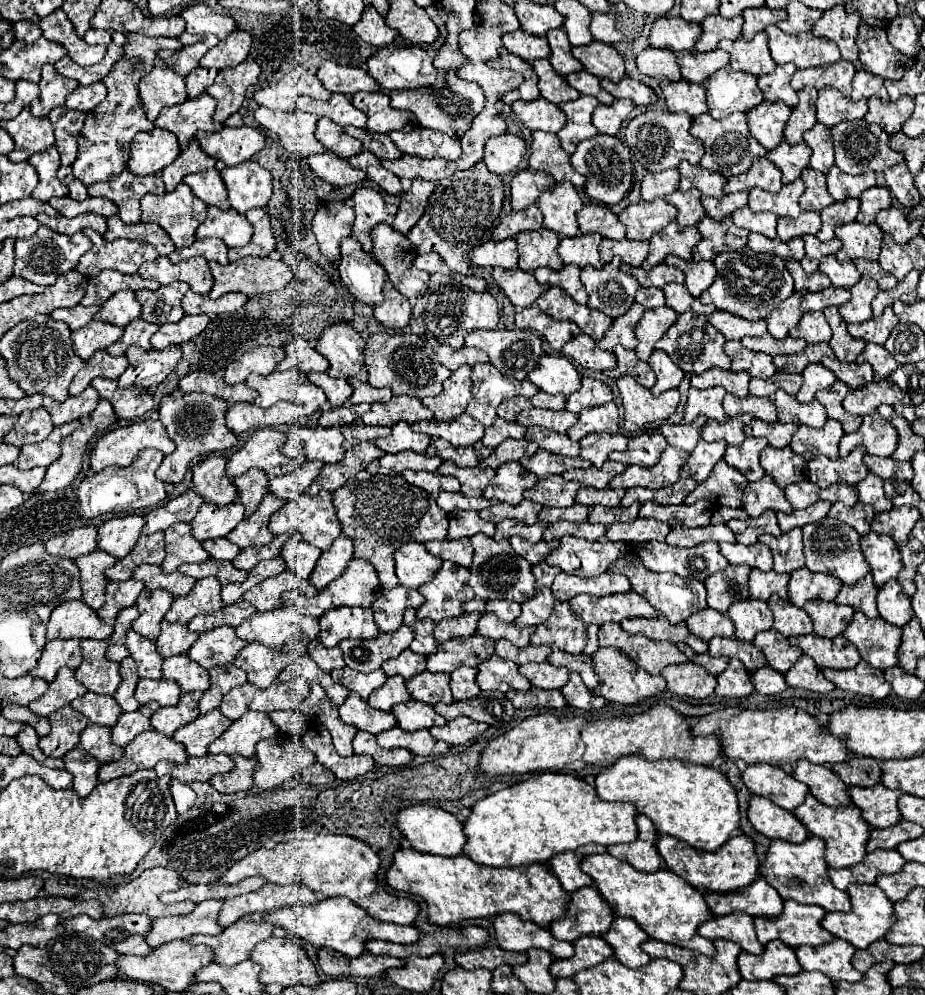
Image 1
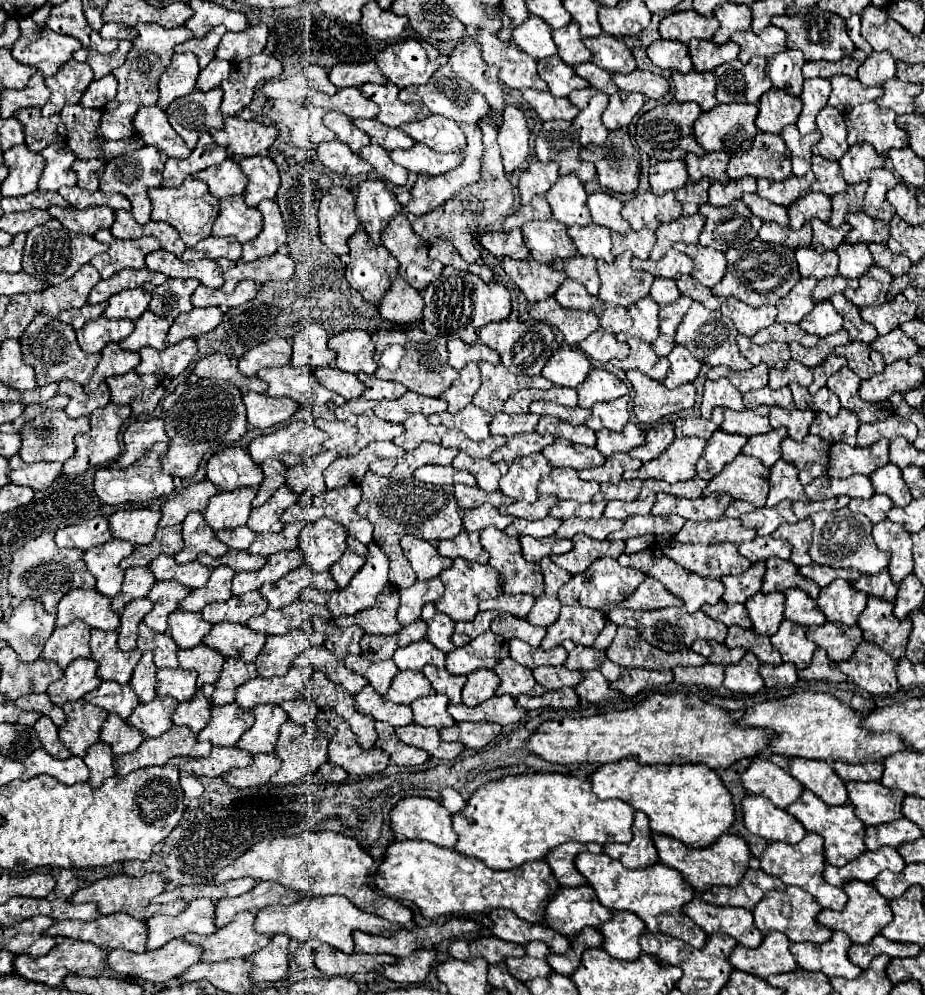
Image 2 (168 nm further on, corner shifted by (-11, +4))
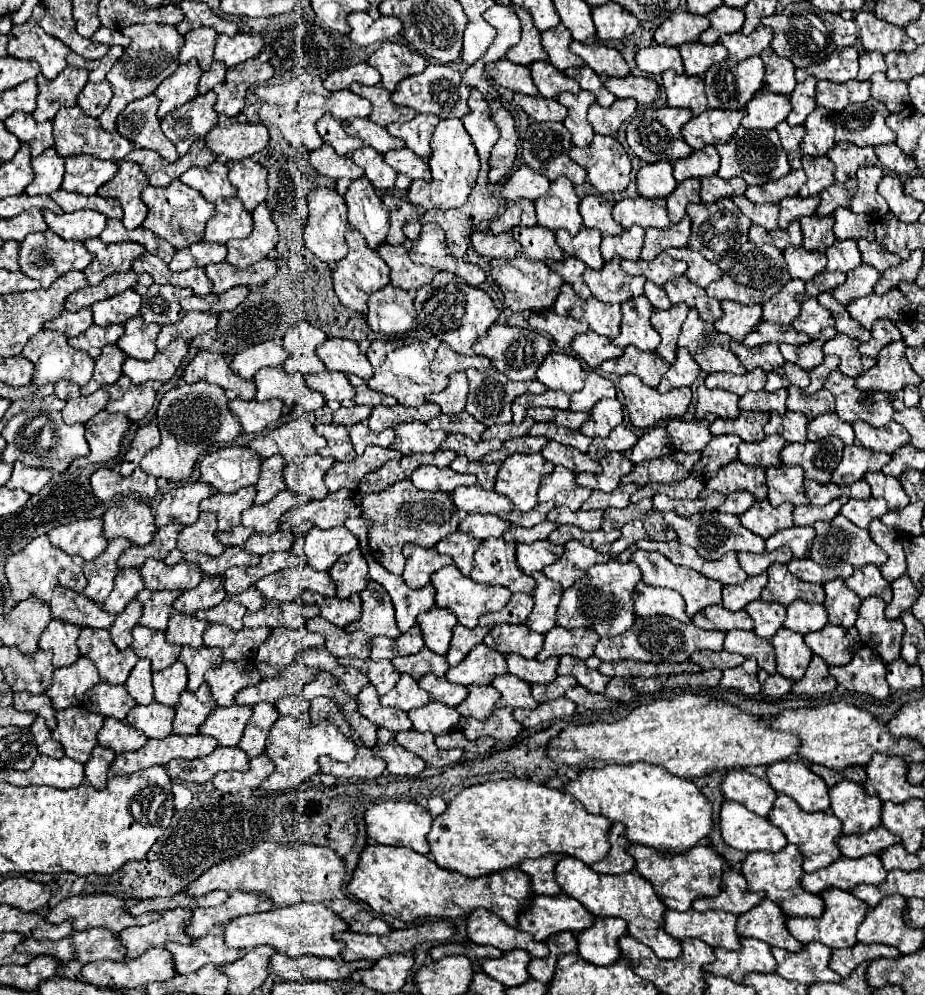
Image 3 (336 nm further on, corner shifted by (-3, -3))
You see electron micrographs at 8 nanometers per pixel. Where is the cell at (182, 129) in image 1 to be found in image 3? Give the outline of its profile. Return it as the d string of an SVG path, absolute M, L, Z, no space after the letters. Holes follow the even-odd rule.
M209 91L205 95L197 95L183 107L175 109L167 117L161 119L163 133L173 141L177 147L179 157L183 157L191 143L197 139L203 139L217 123L217 113L213 109L217 101L215 91Z

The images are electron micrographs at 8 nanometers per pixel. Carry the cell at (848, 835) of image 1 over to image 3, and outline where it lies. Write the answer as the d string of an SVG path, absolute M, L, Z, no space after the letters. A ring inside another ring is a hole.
M777 795L775 805L773 805L771 813L767 815L767 819L777 829L783 831L783 835L787 837L789 843L799 847L799 851L803 855L803 871L805 873L813 873L817 869L823 869L841 857L841 851L835 845L835 839L841 835L841 821L835 815L807 813L807 811L799 809L799 805L793 803L787 795Z

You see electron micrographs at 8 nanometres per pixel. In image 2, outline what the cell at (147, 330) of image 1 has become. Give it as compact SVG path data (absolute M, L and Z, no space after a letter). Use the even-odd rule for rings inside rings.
M145 310L141 318L135 322L133 334L127 336L123 342L119 342L119 346L123 350L135 350L135 352L143 346L165 350L169 344L167 330L169 330L169 322L163 316L157 316L151 310Z

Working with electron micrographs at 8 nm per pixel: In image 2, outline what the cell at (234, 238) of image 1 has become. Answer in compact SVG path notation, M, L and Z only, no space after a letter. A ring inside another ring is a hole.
M243 196L223 198L219 216L213 224L213 236L233 236L241 244L251 242L263 228L263 216L257 208L243 202Z

